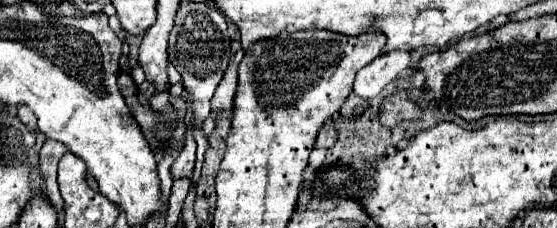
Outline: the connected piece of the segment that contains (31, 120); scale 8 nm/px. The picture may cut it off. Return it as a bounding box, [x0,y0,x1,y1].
[17,104,37,130]

